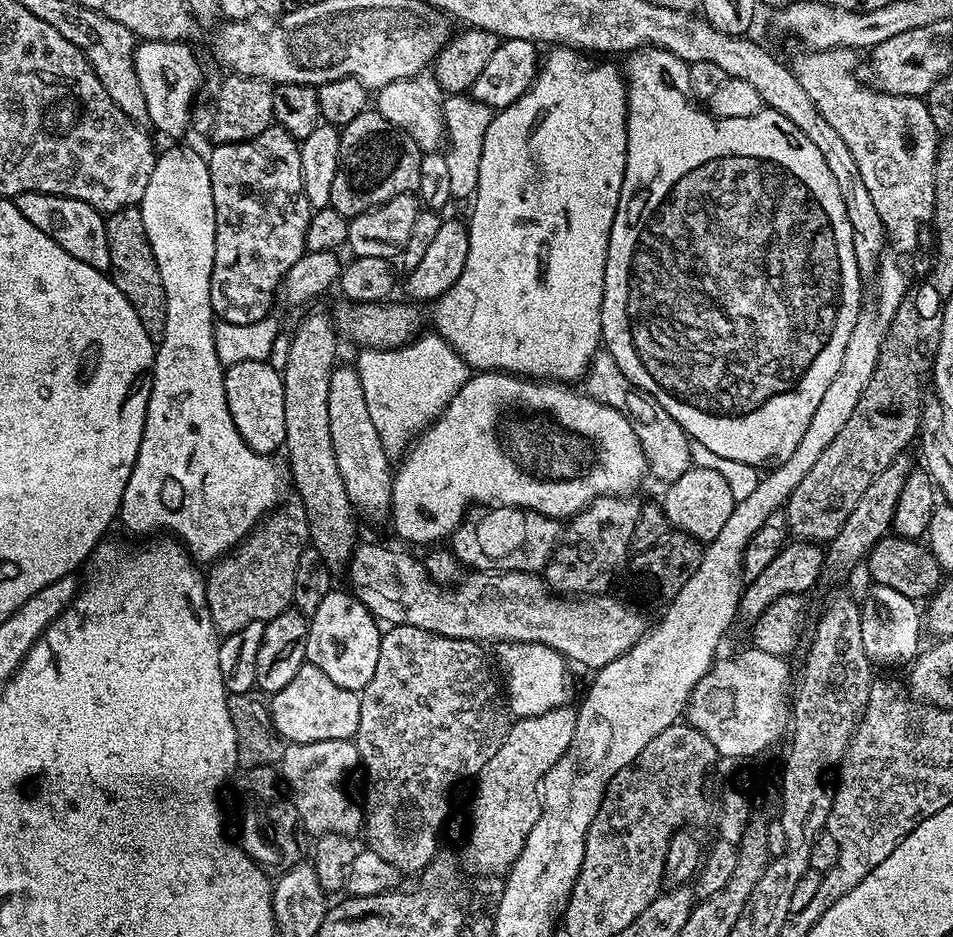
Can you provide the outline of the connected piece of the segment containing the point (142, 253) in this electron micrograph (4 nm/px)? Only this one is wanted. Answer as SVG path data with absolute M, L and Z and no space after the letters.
M139 207L119 208L107 217L106 242L110 242L112 281L126 294L126 302L134 306L134 314L138 314L138 322L142 322L148 337L153 342L160 341L166 330L166 290L162 286L162 274L158 274L154 250L146 238L146 226L142 226Z

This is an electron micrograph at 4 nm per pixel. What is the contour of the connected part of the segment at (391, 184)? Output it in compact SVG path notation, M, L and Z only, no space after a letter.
M365 110L340 128L340 157L334 186L330 186L330 206L338 214L353 218L383 206L399 195L415 193L419 186L422 150L401 128L396 128L382 114Z

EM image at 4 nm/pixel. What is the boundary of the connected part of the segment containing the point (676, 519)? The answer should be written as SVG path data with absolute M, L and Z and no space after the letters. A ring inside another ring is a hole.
M688 468L682 478L678 478L663 490L662 507L669 525L701 542L718 538L718 530L722 530L726 518L730 518L738 499L737 493L732 493L731 482L716 468Z

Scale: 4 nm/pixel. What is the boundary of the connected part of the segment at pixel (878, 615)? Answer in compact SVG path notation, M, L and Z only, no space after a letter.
M881 584L872 585L861 601L862 642L868 659L877 665L909 665L919 655L922 612L917 601Z

